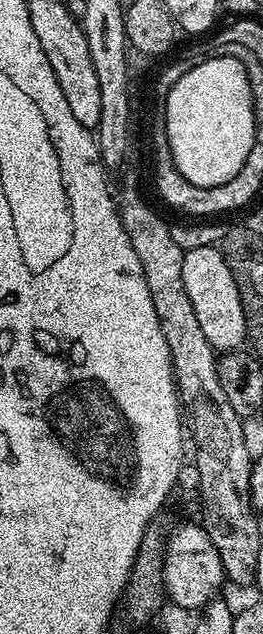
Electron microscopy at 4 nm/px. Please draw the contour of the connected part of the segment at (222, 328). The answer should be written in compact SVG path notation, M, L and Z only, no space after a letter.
M216 246L194 248L182 257L184 265L184 290L192 300L192 309L200 320L200 329L210 335L210 340L221 347L234 346L242 335L240 289L232 277L232 269Z

